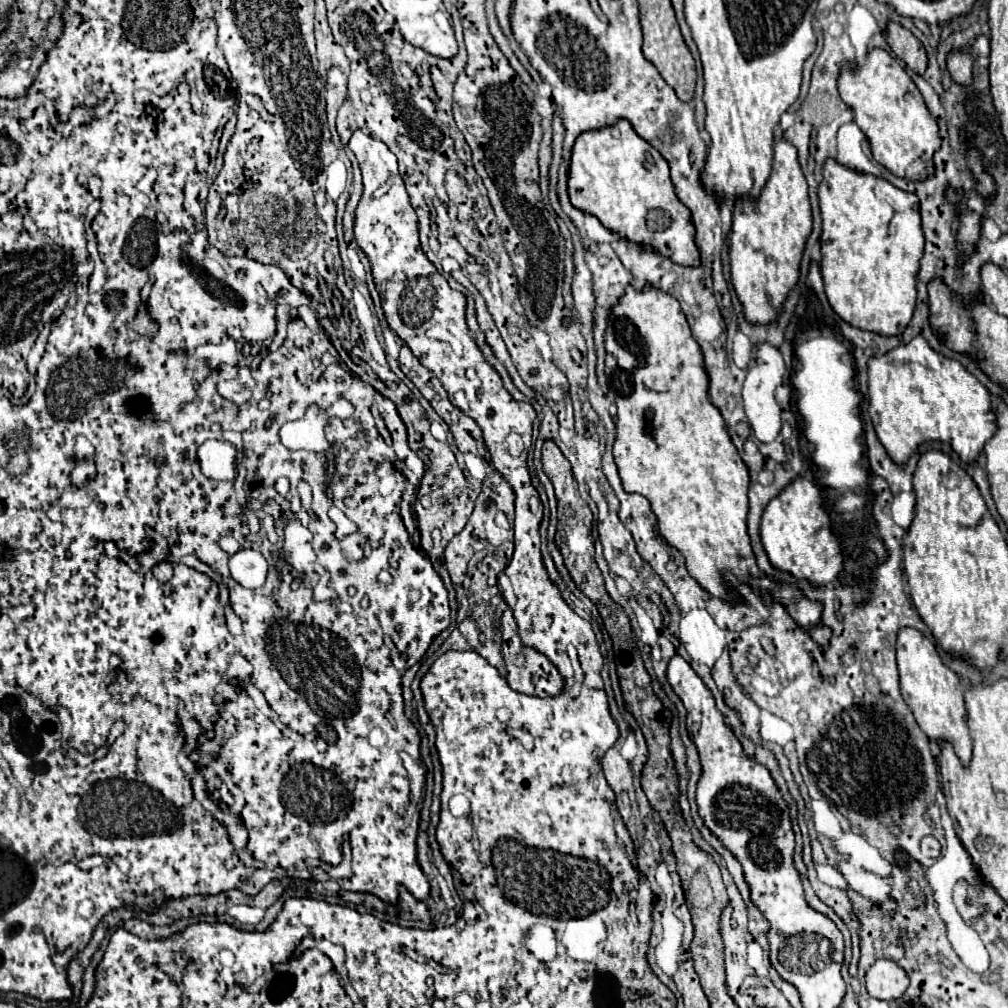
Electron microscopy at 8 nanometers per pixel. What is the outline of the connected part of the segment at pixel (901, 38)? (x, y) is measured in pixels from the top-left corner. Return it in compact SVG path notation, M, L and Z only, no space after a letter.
M888 23L888 43L894 51L894 55L898 59L902 59L906 63L906 67L910 67L914 73L922 75L926 71L926 51L924 45L912 35L912 31L904 29L902 25L896 23Z

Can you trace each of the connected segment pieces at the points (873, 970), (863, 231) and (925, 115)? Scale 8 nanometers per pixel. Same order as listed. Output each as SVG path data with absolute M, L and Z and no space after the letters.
M890 959L876 961L866 973L868 995L884 1001L900 999L908 989L908 973Z
M828 159L818 187L822 211L822 277L832 309L850 325L880 335L902 335L916 307L916 273L924 255L924 233L920 225L920 203L914 193L896 189L882 177L854 171Z
M870 49L866 55L866 63L862 67L846 67L842 65L840 77L838 77L838 91L842 101L852 107L854 121L858 127L866 133L874 159L884 165L888 171L892 171L898 177L906 179L926 179L932 173L932 155L940 149L940 135L938 135L938 123L926 109L926 103L912 83L912 79L906 75L906 71L898 65L898 61L884 49Z

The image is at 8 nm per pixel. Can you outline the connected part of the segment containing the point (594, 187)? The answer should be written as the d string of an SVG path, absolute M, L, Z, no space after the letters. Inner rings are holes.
M620 119L612 127L598 131L586 131L576 139L572 153L572 167L568 179L570 201L576 209L594 215L600 223L618 233L620 237L650 245L656 253L672 259L678 265L698 267L700 251L696 249L696 227L692 225L692 213L676 197L668 161L648 145L632 125ZM650 209L664 209L672 215L672 225L662 233L646 229L646 213Z

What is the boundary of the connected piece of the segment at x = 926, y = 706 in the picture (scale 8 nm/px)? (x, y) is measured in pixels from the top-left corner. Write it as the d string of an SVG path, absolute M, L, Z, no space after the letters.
M904 627L896 639L896 659L900 673L900 691L908 707L912 709L918 725L930 739L950 741L956 755L968 763L972 757L972 739L966 725L966 707L964 707L964 685L960 677L944 665L938 649L930 639L926 639L918 629Z

